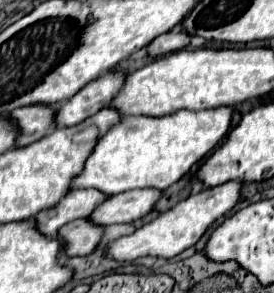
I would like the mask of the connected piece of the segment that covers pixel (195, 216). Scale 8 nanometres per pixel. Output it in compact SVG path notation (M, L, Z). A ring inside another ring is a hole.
M229 181L229 183L223 183L221 187L211 187L211 189L205 189L201 193L189 195L187 199L179 201L173 209L161 213L157 219L149 221L147 225L143 225L135 233L111 241L105 249L105 255L111 257L113 261L135 261L135 259L145 257L145 255L171 259L171 257L179 255L187 247L195 245L201 239L201 235L209 229L209 225L215 223L219 217L223 217L239 201L241 185L243 185L241 181Z

